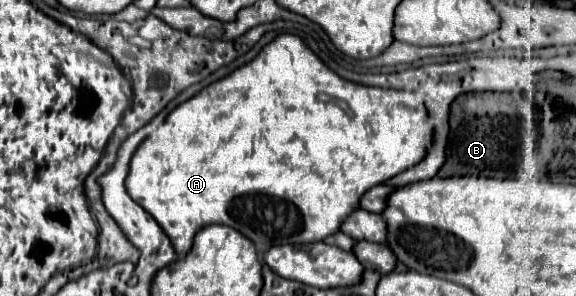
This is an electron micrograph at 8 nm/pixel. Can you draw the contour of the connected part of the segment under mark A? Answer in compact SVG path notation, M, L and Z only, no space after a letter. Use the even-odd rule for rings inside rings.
M280 34L276 40L264 46L262 52L252 62L236 68L226 78L206 86L194 98L180 104L166 118L166 122L158 126L136 150L130 164L126 188L130 188L130 196L134 196L134 200L138 200L138 204L142 204L142 208L146 208L158 220L158 224L162 224L166 234L174 240L174 248L178 248L178 256L186 256L192 250L192 240L196 232L200 232L200 228L210 226L210 224L226 224L226 226L238 228L246 238L254 240L256 246L272 248L272 246L282 246L282 244L310 244L310 242L322 242L324 238L340 232L344 218L348 218L352 212L360 208L360 200L370 188L384 184L386 180L420 164L426 158L432 144L434 144L434 122L428 114L422 94L364 86L364 84L344 80L332 68L328 68L304 44L300 36ZM334 100L342 100L344 106L350 110L350 114L344 114L344 106L336 106Z

